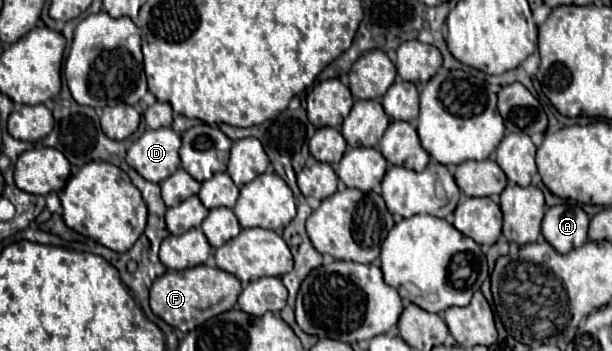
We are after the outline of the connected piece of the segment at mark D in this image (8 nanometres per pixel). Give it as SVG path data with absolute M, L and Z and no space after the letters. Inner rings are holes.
M170 127L148 129L136 139L126 155L126 163L146 181L160 183L180 167L180 135Z

